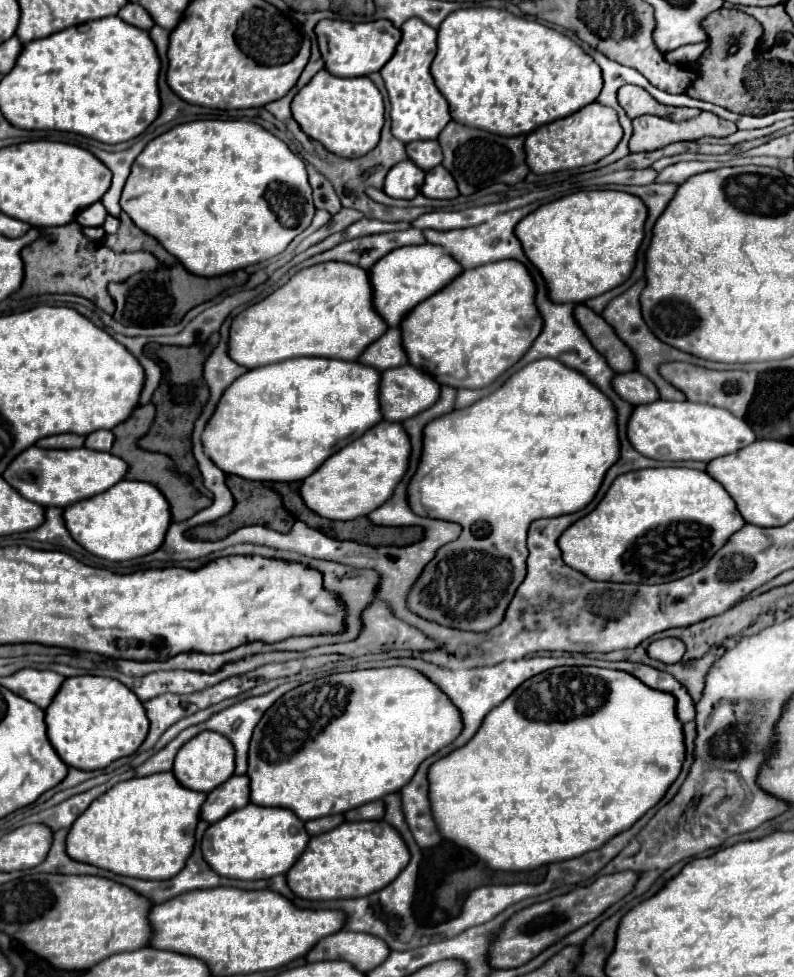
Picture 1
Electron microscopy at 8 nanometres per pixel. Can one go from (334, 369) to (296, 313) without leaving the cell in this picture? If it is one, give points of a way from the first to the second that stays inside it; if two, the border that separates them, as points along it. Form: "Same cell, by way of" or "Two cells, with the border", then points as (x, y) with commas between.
Two cells, with the border (247, 370), (297, 357), (324, 357), (357, 361)

